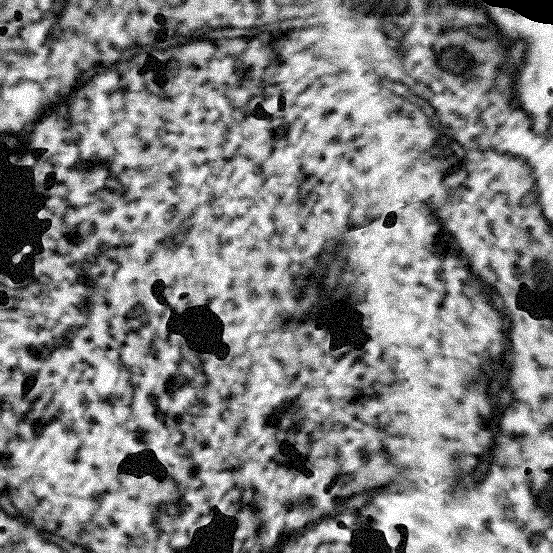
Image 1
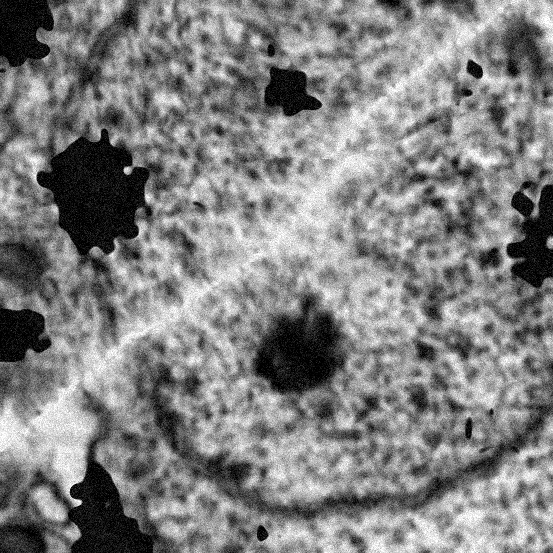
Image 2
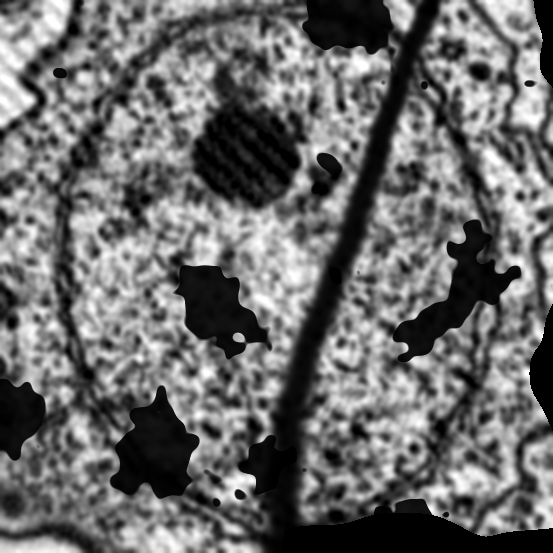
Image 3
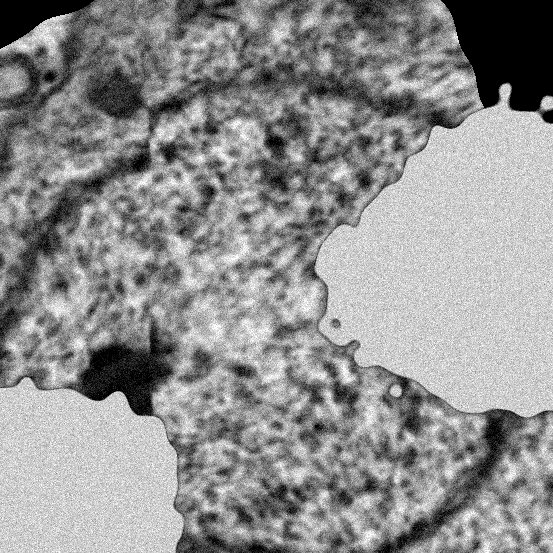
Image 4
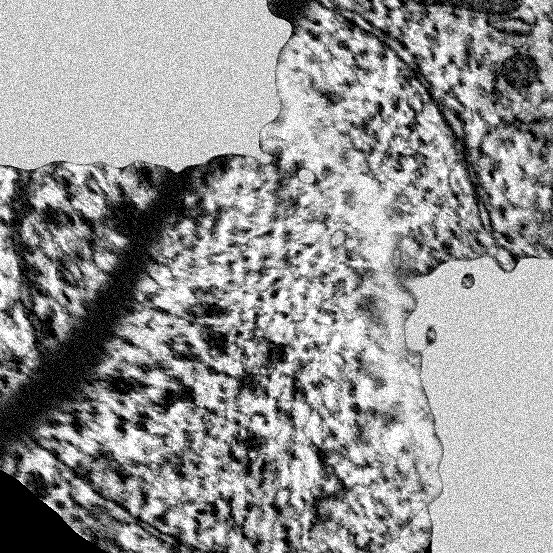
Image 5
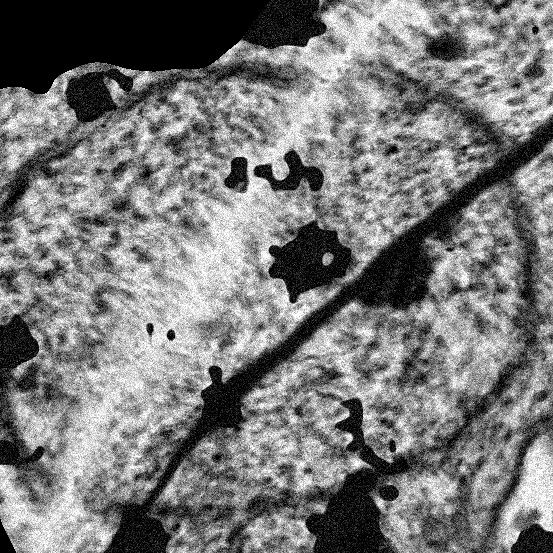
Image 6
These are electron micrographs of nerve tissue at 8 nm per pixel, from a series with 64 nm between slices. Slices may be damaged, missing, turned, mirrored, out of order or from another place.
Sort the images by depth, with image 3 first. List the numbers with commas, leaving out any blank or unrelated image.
3, 6, 4, 2, 1, 5

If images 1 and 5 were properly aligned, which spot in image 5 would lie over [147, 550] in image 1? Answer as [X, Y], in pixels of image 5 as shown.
[72, 437]

